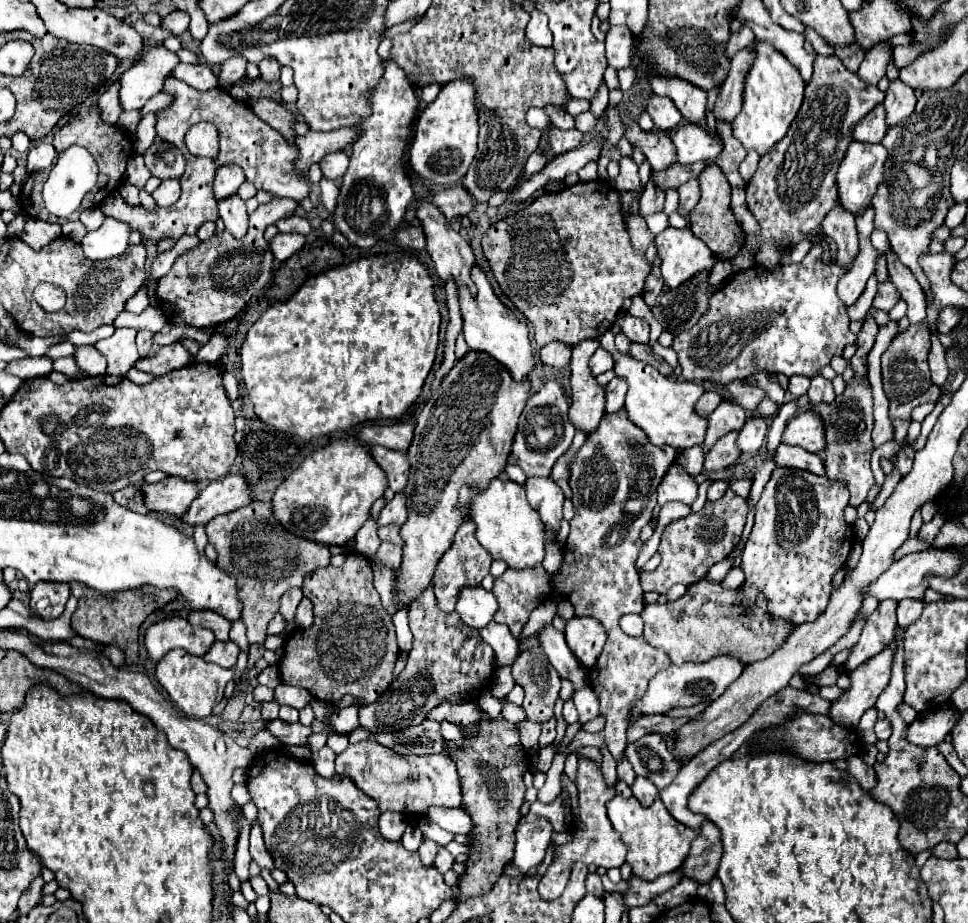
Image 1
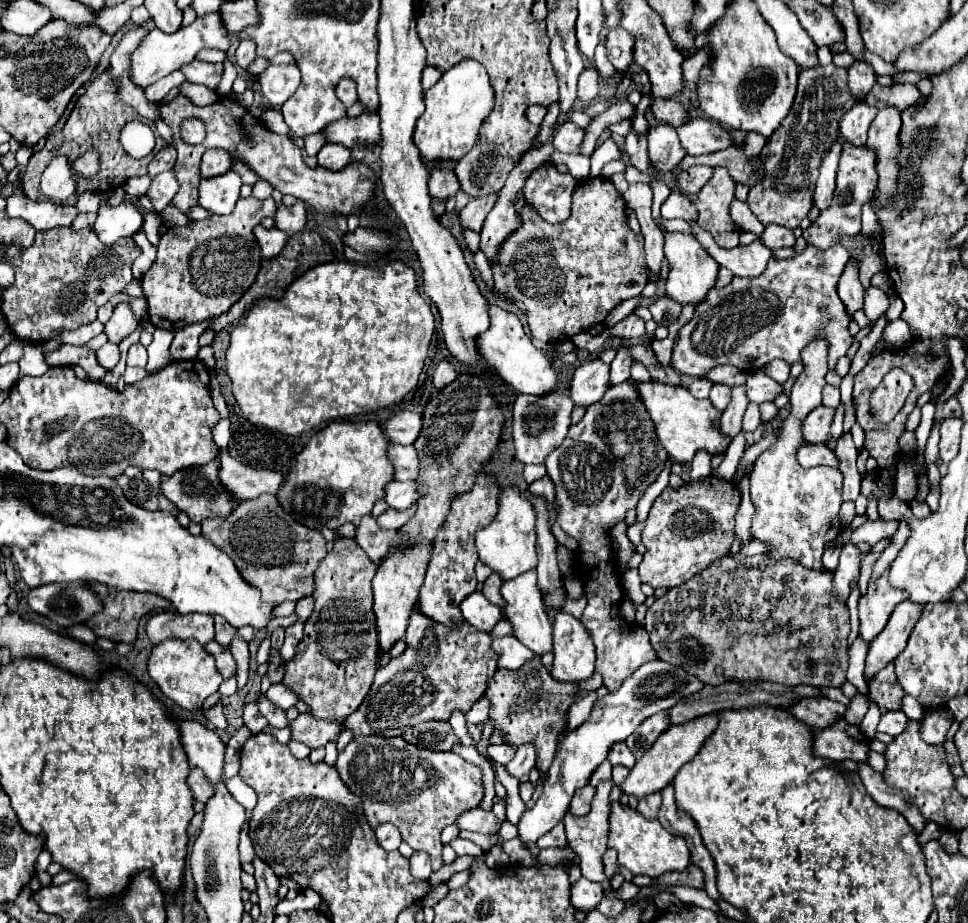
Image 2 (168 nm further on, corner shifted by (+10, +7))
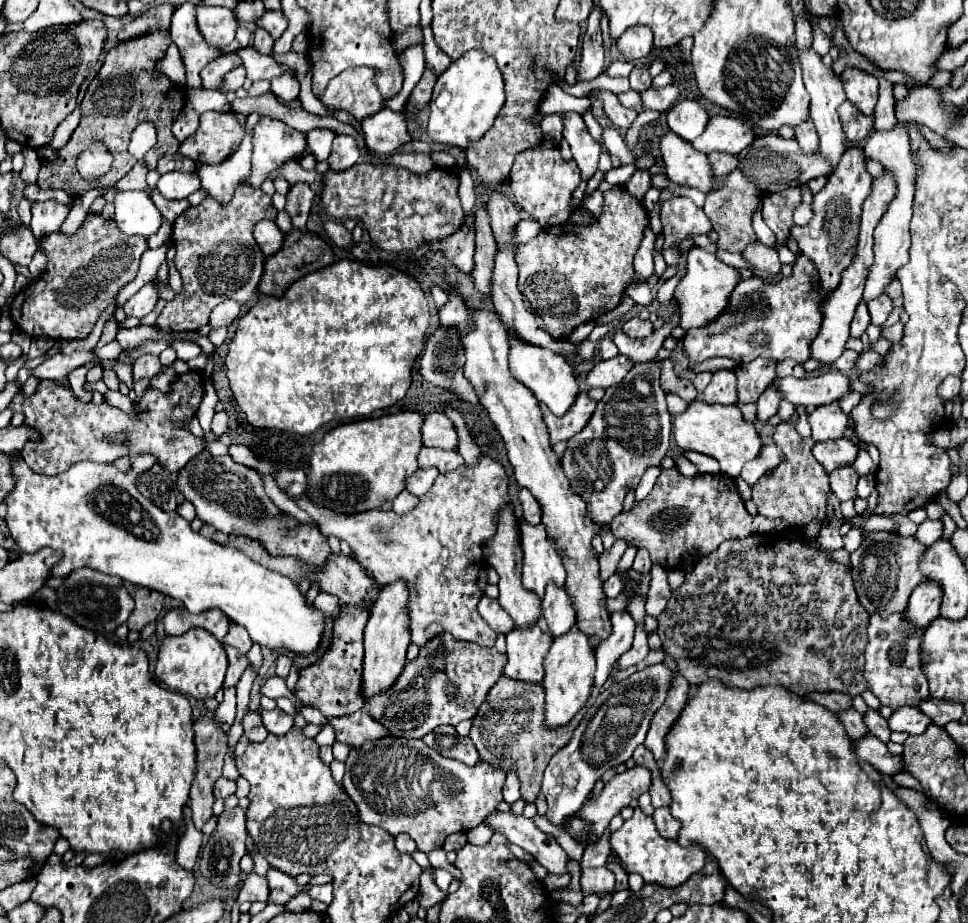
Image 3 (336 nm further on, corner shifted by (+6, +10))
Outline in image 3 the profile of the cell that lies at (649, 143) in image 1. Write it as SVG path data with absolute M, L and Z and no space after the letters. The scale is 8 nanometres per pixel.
M668 132L660 142L662 160L666 164L666 176L670 182L680 186L696 188L704 194L714 188L714 174L708 156L694 150L690 142Z

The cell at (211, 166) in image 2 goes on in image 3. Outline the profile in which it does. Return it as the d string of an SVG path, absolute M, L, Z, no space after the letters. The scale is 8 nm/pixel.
M204 112L200 114L198 130L180 144L179 152L198 164L220 164L232 154L242 138L244 126L238 124L232 112Z

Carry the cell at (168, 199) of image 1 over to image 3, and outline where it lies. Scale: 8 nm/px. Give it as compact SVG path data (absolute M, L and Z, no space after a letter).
M168 172L158 180L158 190L164 198L188 198L192 192L200 190L200 178L196 172Z

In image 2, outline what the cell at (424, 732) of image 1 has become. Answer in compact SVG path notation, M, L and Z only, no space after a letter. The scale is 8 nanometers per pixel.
M426 721L418 725L418 747L434 751L450 751L458 743L446 721Z

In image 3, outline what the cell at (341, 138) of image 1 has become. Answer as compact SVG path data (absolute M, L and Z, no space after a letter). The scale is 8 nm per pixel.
M388 108L380 110L370 118L364 118L362 128L370 152L380 158L390 156L396 148L412 140L406 124L406 116L402 112L392 112Z

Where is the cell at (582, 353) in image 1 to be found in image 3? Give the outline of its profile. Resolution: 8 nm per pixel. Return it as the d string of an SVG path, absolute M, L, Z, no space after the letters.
M616 356L610 360L602 360L600 364L596 364L592 368L592 372L588 374L586 382L588 386L600 386L600 388L608 388L614 386L618 382L622 382L622 378L632 370L632 362L626 356Z

